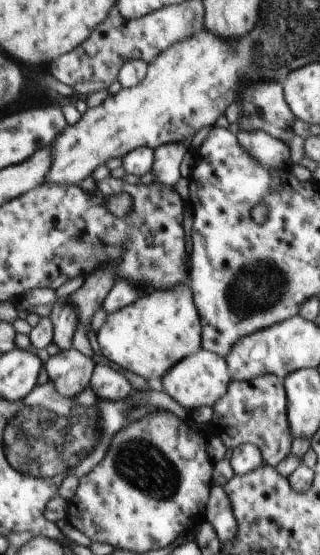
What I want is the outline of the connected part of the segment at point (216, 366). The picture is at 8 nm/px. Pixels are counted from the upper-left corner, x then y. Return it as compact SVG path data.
M202 348L196 354L180 360L178 364L172 366L172 369L168 370L168 374L157 384L157 387L194 413L202 406L214 407L214 404L219 402L220 398L226 396L228 386L231 386L233 381L227 358Z

